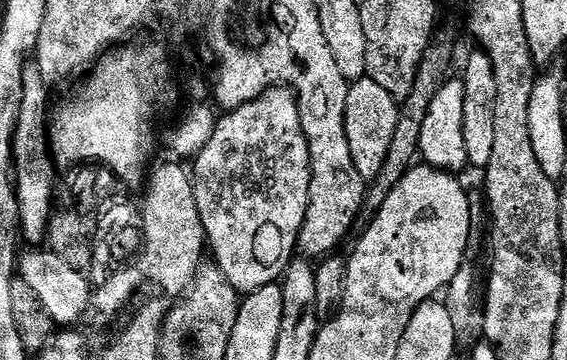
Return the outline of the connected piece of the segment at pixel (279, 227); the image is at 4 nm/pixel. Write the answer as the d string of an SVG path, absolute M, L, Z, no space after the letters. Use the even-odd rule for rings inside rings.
M290 88L266 89L257 99L239 109L224 112L205 147L194 158L193 180L197 211L207 236L214 264L229 279L236 293L246 295L266 285L276 284L296 256L299 232L305 223L311 182L309 143L301 127L299 102Z

